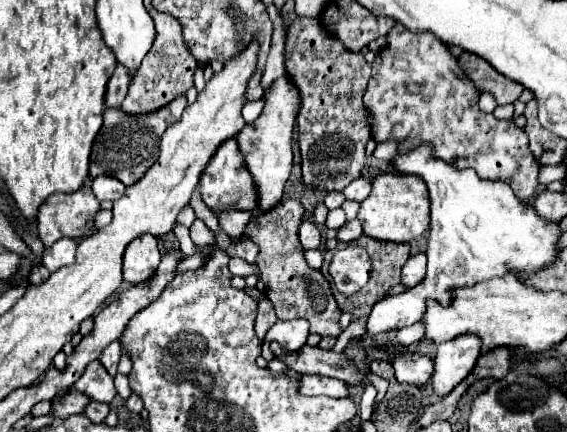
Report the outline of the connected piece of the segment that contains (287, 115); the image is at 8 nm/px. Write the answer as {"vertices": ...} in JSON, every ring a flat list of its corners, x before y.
{"vertices":[[280,76,264,92,262,100,264,100,264,110,252,124,246,124,240,130,236,140,240,152,244,154,246,166,254,176,258,190,258,206,262,212,266,212,282,200,282,190,292,170,292,130,294,130,296,114,300,110,300,98,294,82,290,82,290,78,286,76]]}

